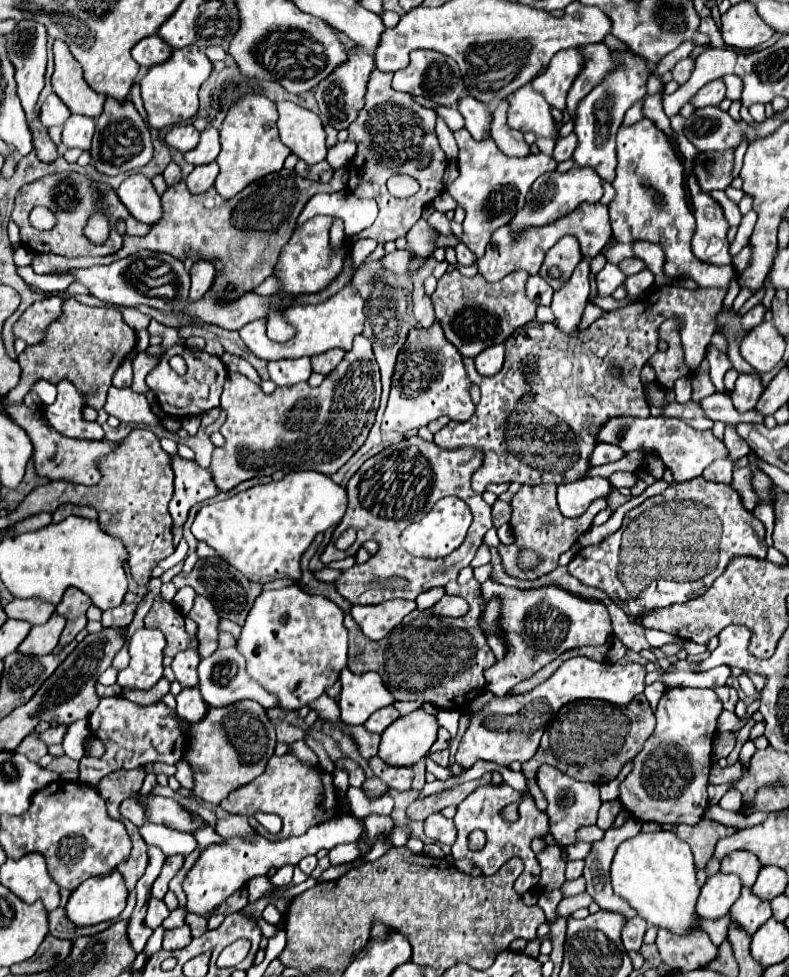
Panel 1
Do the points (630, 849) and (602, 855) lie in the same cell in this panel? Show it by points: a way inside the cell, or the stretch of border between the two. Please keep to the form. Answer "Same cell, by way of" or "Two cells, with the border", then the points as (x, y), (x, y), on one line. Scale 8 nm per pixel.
Two cells, with the border (636, 915), (635, 910), (629, 906), (629, 903), (615, 894), (612, 881), (610, 881), (610, 869), (617, 848), (625, 840), (634, 838), (640, 832)

